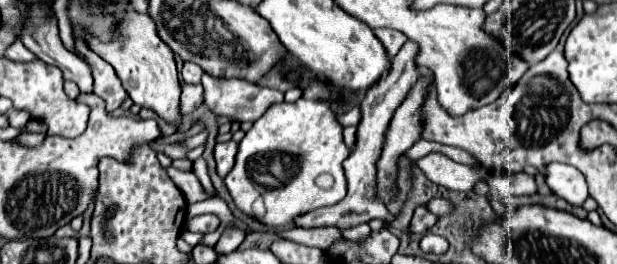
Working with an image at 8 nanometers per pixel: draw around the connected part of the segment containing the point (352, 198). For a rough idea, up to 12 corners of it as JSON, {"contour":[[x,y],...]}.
{"contour":[[406,40],[360,102],[348,194],[294,222],[346,228],[390,218],[376,194],[376,162],[396,106],[420,80],[420,46]]}

